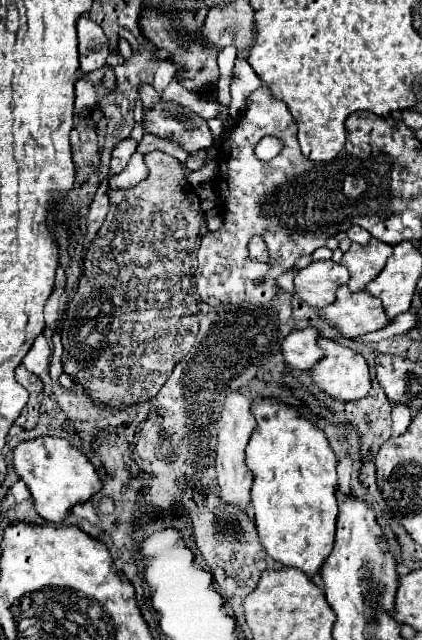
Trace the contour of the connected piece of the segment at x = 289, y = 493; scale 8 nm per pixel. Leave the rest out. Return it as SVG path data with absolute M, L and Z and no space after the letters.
M257 397L251 403L251 413L257 419L257 427L245 449L245 465L253 473L251 485L251 505L255 509L255 525L267 553L283 563L285 567L303 569L311 579L319 573L321 563L333 549L335 521L337 521L337 457L325 437L325 433L311 421L303 419L301 413L277 401L275 397Z

